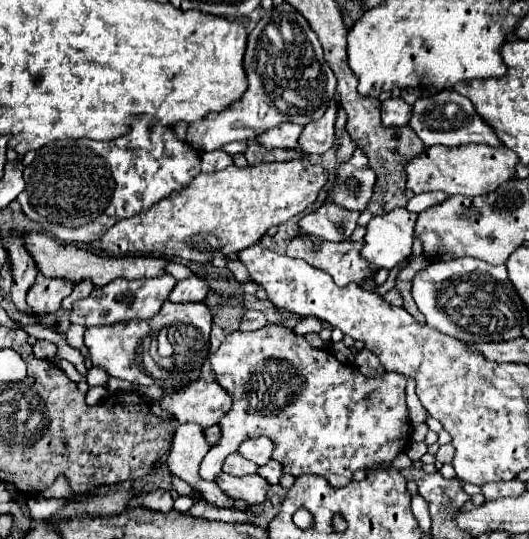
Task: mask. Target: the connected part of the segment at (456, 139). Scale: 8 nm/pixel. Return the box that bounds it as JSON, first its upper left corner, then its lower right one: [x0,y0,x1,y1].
[409,90,501,148]

